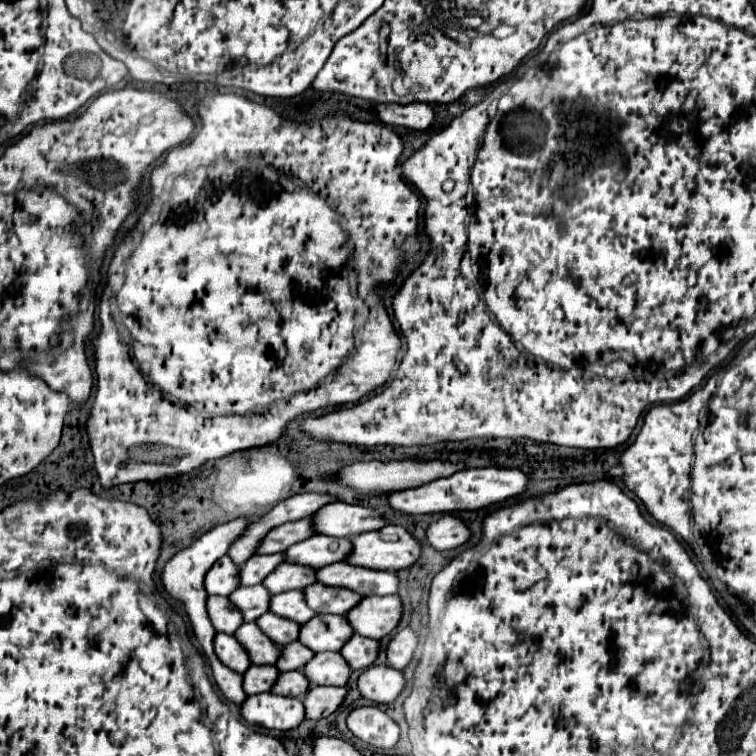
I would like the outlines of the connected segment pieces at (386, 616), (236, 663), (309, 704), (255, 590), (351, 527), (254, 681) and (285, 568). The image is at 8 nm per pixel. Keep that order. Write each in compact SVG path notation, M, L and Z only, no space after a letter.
M384 595L384 597L364 597L356 609L346 613L352 631L362 637L382 639L388 635L400 621L402 603L398 595Z
M216 633L214 637L214 653L216 657L236 673L244 673L250 667L246 651L240 647L240 643L226 633Z
M310 685L304 697L306 719L322 719L334 713L346 695L344 687L316 687Z
M262 585L238 587L228 595L228 599L240 609L244 621L256 621L262 613L268 611L270 593Z
M328 503L312 515L314 533L332 535L332 537L350 537L366 531L382 529L386 521L380 519L380 513L374 509L364 509L348 503Z
M252 665L242 677L244 677L242 681L244 693L248 695L264 693L264 691L270 691L272 683L276 681L278 669L274 665Z
M284 563L278 565L264 581L262 585L272 593L284 593L290 589L304 589L316 581L314 569L304 567L304 565L294 565L294 563Z

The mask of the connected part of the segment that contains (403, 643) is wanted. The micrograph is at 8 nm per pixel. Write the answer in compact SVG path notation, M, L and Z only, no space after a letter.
M412 629L396 631L390 637L390 641L388 641L386 649L384 649L388 665L394 667L394 669L404 669L410 663L410 659L412 659L416 641L418 641L418 637L416 637L416 633Z

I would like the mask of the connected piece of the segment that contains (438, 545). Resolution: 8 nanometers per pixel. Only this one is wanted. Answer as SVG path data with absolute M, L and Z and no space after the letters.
M444 515L442 519L434 521L426 529L426 541L436 551L454 549L454 547L466 543L468 537L470 537L470 531L466 529L464 521L458 515Z

